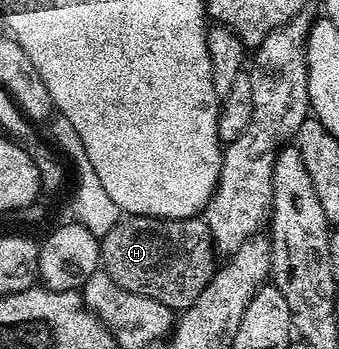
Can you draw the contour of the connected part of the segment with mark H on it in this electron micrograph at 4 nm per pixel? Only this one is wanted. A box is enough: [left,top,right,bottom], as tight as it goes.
[100,214,218,313]

